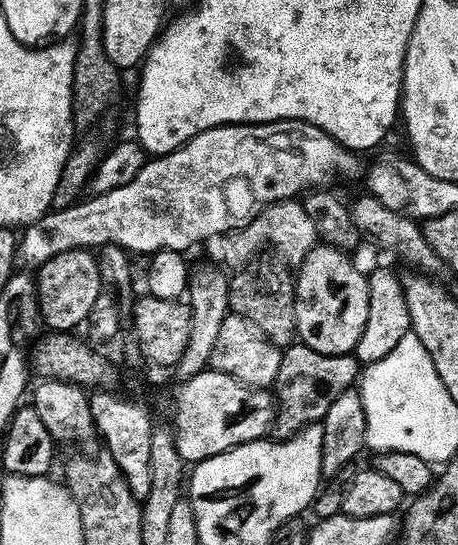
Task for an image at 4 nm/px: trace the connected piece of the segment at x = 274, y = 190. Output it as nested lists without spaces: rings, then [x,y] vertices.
[[[266,121],[264,125],[218,125],[193,135],[181,148],[173,150],[172,153],[152,156],[143,164],[141,171],[137,171],[137,175],[133,175],[133,179],[129,179],[129,183],[125,183],[125,187],[113,187],[113,191],[105,191],[104,193],[88,196],[86,198],[88,201],[83,199],[64,209],[51,209],[45,215],[41,215],[41,219],[37,219],[32,225],[26,226],[22,230],[23,237],[21,233],[17,241],[17,261],[20,266],[35,271],[38,270],[40,265],[44,265],[46,261],[53,259],[53,255],[61,255],[61,251],[91,249],[100,245],[119,245],[132,255],[138,255],[138,253],[150,255],[162,249],[172,249],[178,253],[183,253],[187,251],[190,245],[195,245],[198,241],[205,240],[206,237],[215,239],[222,234],[231,232],[232,229],[240,229],[249,223],[253,223],[253,219],[259,214],[260,209],[268,205],[278,201],[289,201],[298,198],[312,189],[330,186],[332,184],[330,181],[338,173],[351,173],[354,171],[355,157],[356,154],[354,152],[344,149],[328,133],[304,121]]]

